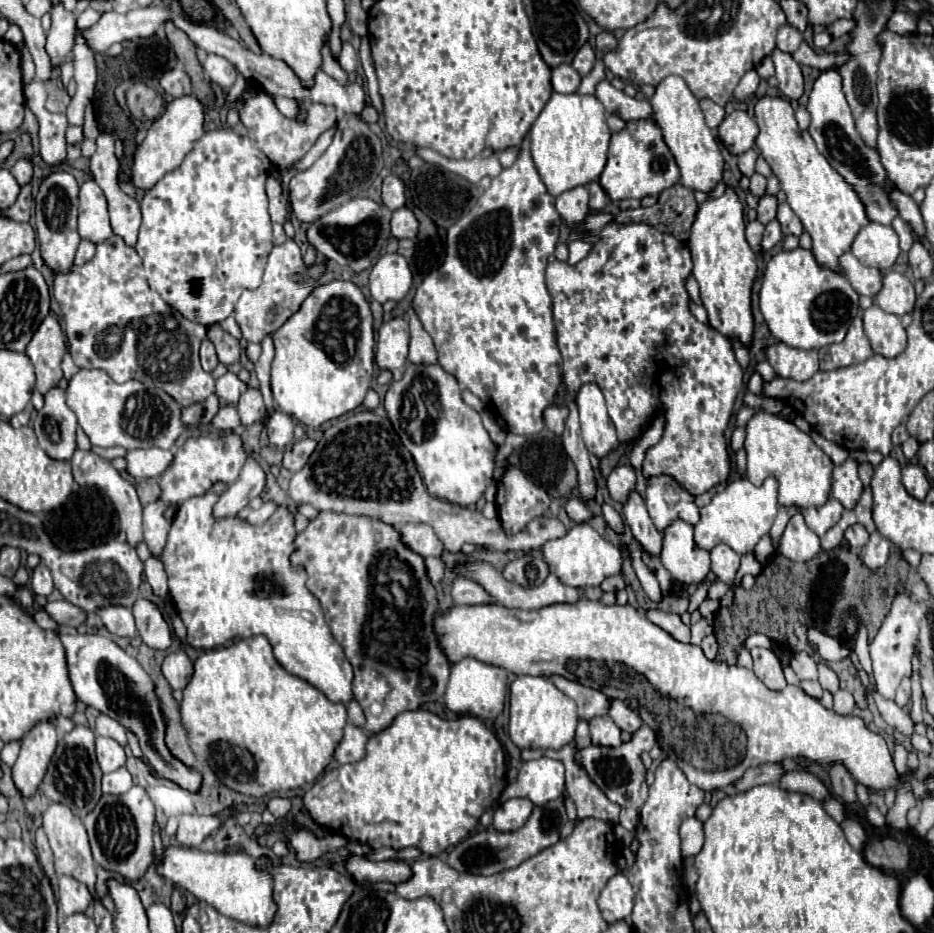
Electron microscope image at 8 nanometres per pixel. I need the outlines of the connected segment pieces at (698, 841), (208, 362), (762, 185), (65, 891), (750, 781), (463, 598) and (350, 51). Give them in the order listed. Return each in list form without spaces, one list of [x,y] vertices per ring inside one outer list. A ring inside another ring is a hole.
[[[686,818],[680,826],[680,838],[682,838],[682,856],[684,858],[696,856],[704,844],[702,822],[698,818]]]
[[[206,338],[202,342],[202,348],[200,348],[200,360],[202,360],[202,368],[206,372],[212,372],[216,366],[218,366],[218,356],[216,356],[216,350],[214,350],[214,344]]]
[[[754,174],[750,178],[750,192],[754,196],[764,196],[766,194],[766,178],[760,176],[760,174]]]
[[[60,876],[58,886],[60,886],[58,904],[60,904],[60,912],[64,916],[76,914],[76,912],[86,912],[86,908],[92,904],[92,896],[90,896],[88,888],[82,882],[74,880],[72,876]]]
[[[760,764],[756,768],[746,770],[746,774],[734,784],[738,792],[750,790],[758,784],[778,784],[778,780],[782,778],[786,770],[782,768],[782,764]]]
[[[454,578],[452,598],[454,598],[454,604],[488,604],[488,602],[492,602],[492,596],[480,584],[476,584],[468,578]]]
[[[344,42],[344,44],[342,44],[342,52],[340,52],[340,56],[338,56],[338,62],[340,62],[340,66],[342,66],[348,74],[356,70],[358,54],[350,42]]]

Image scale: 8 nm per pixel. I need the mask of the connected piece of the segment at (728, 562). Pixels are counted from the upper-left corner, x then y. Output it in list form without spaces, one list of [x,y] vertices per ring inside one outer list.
[[[718,544],[712,552],[712,572],[718,580],[724,584],[732,584],[736,578],[736,572],[740,568],[740,556],[726,544]]]

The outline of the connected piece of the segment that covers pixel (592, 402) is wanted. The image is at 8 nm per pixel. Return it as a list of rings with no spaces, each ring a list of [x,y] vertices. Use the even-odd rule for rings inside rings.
[[[584,384],[576,396],[576,406],[582,424],[582,438],[596,458],[608,456],[616,446],[616,428],[606,412],[604,396],[596,384]]]

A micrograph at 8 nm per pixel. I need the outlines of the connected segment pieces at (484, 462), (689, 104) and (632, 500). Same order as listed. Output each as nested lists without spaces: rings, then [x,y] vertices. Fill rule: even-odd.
[[[406,364],[404,378],[400,382],[392,382],[384,406],[388,412],[388,418],[400,436],[402,444],[408,448],[408,452],[414,456],[418,472],[428,488],[428,492],[436,498],[448,500],[458,506],[474,506],[482,496],[486,486],[492,482],[495,468],[496,444],[492,442],[486,428],[482,426],[480,414],[464,404],[460,398],[460,388],[454,376],[446,374],[438,364],[434,366],[416,366]]]
[[[668,76],[658,84],[656,94],[650,98],[650,102],[654,108],[654,120],[662,128],[664,142],[668,144],[680,168],[680,182],[690,190],[712,192],[716,184],[722,180],[724,158],[720,154],[716,138],[704,122],[704,114],[700,110],[696,96],[690,92],[690,88],[680,76]]]
[[[632,492],[628,502],[624,504],[624,522],[630,526],[634,538],[640,542],[644,552],[648,552],[650,556],[660,556],[662,534],[654,528],[646,504],[638,492]]]

